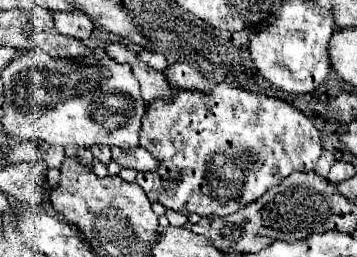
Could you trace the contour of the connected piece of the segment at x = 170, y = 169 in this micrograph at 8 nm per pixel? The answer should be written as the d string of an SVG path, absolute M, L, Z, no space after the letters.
M217 84L211 94L201 94L197 90L173 90L169 100L151 102L147 116L143 118L141 146L159 160L159 170L137 174L137 184L145 190L151 202L161 202L165 208L179 214L227 216L237 212L241 206L255 202L267 188L281 184L281 180L291 172L315 170L323 152L319 140L319 132L311 120L279 98L257 96L229 84Z

